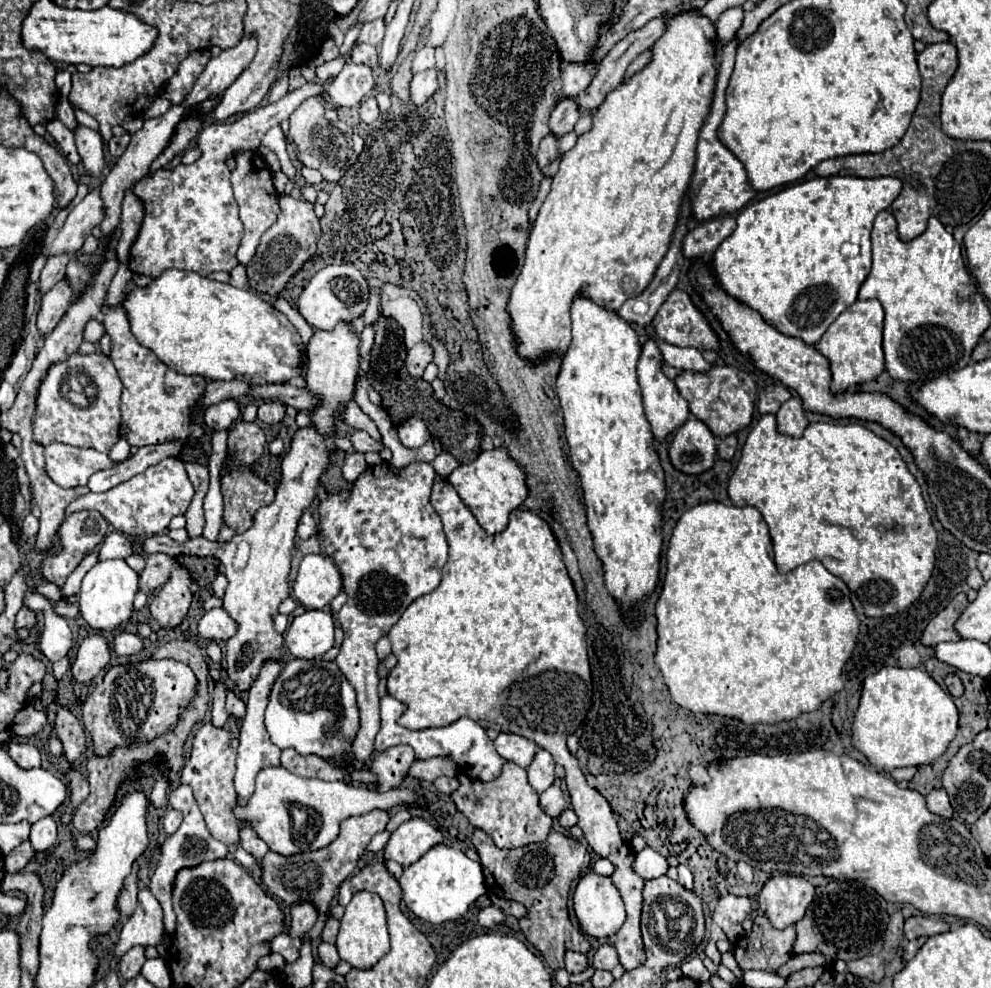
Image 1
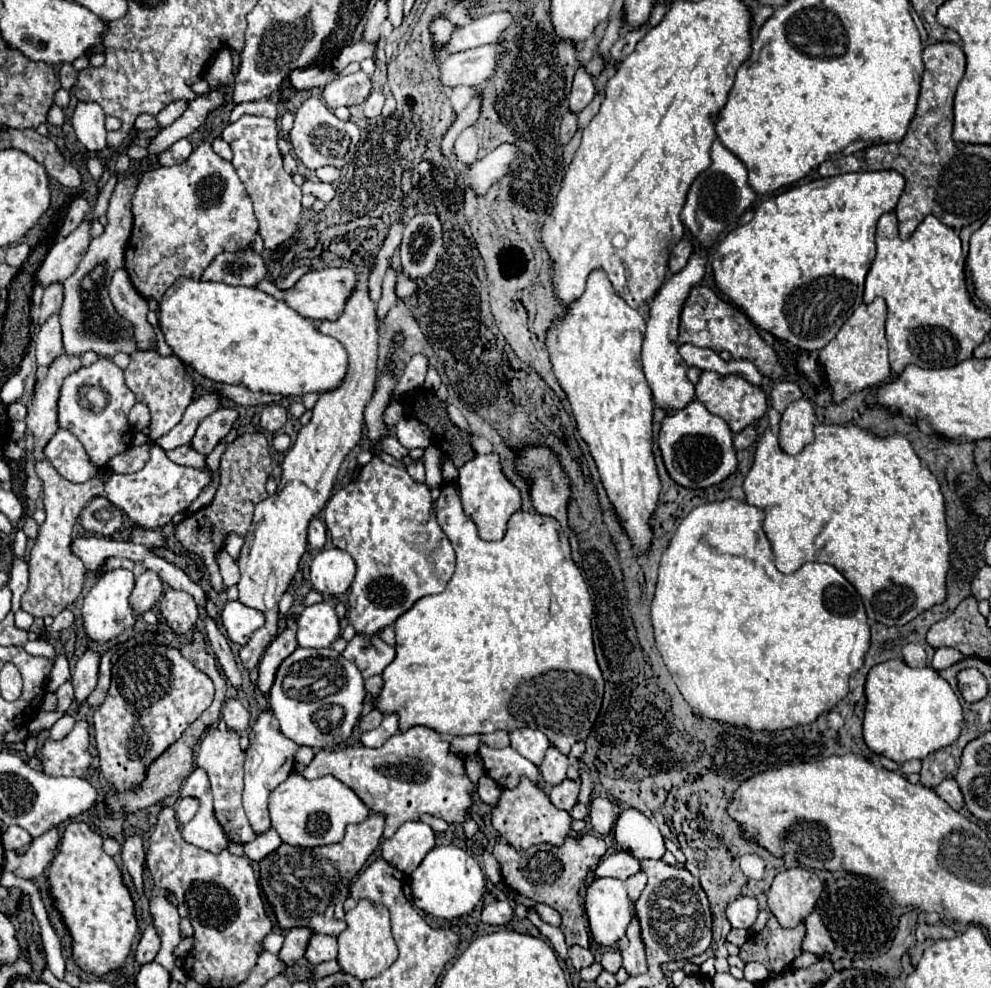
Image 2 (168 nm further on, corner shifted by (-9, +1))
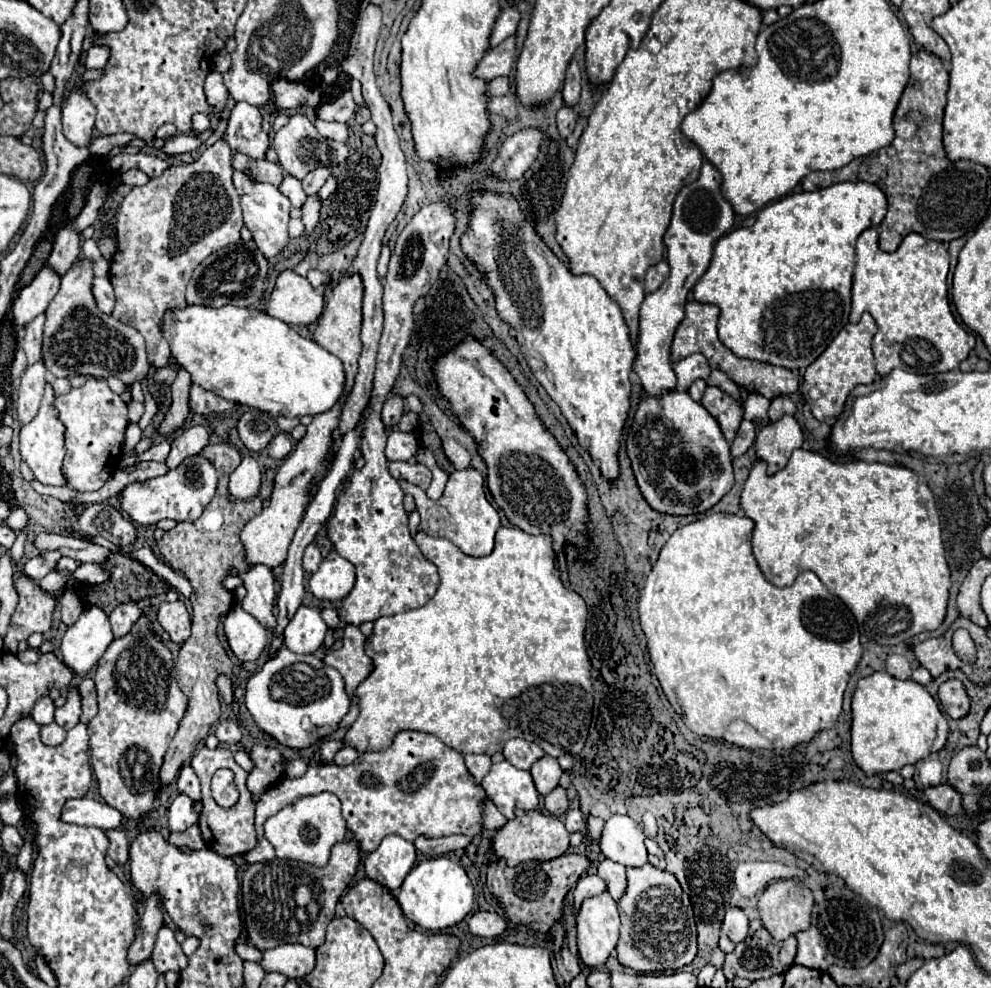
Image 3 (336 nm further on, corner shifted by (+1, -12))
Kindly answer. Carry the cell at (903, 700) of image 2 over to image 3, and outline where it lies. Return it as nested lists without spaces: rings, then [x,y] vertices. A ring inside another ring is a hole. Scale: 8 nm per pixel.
[[[887,671],[863,677],[857,681],[851,707],[851,753],[855,763],[867,775],[899,771],[905,765],[915,765],[931,753],[941,751],[947,743],[949,721],[939,711],[939,705],[929,691],[915,681],[895,679]]]

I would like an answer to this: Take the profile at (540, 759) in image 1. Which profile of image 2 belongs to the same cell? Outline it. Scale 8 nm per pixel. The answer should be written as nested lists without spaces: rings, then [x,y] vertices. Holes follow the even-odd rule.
[[[549,746],[547,754],[545,754],[545,760],[543,760],[543,764],[539,766],[539,770],[541,770],[541,776],[543,776],[543,780],[545,780],[547,784],[557,786],[559,782],[565,780],[565,772],[567,772],[569,764],[571,764],[569,756],[561,754],[555,746]]]

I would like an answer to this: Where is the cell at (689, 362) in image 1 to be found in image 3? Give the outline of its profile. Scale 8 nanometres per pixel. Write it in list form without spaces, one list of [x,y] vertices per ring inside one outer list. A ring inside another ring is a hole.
[[[695,353],[673,363],[673,371],[677,375],[677,387],[685,391],[695,379],[707,379],[711,369],[707,365],[707,359],[701,353]]]

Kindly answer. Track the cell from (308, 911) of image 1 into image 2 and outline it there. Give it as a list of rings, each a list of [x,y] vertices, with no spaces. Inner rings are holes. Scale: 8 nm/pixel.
[[[307,928],[289,930],[287,936],[285,936],[285,942],[283,942],[283,950],[279,950],[279,954],[277,954],[279,960],[285,966],[293,966],[299,958],[303,958],[309,936],[311,936],[311,930],[307,930]]]

